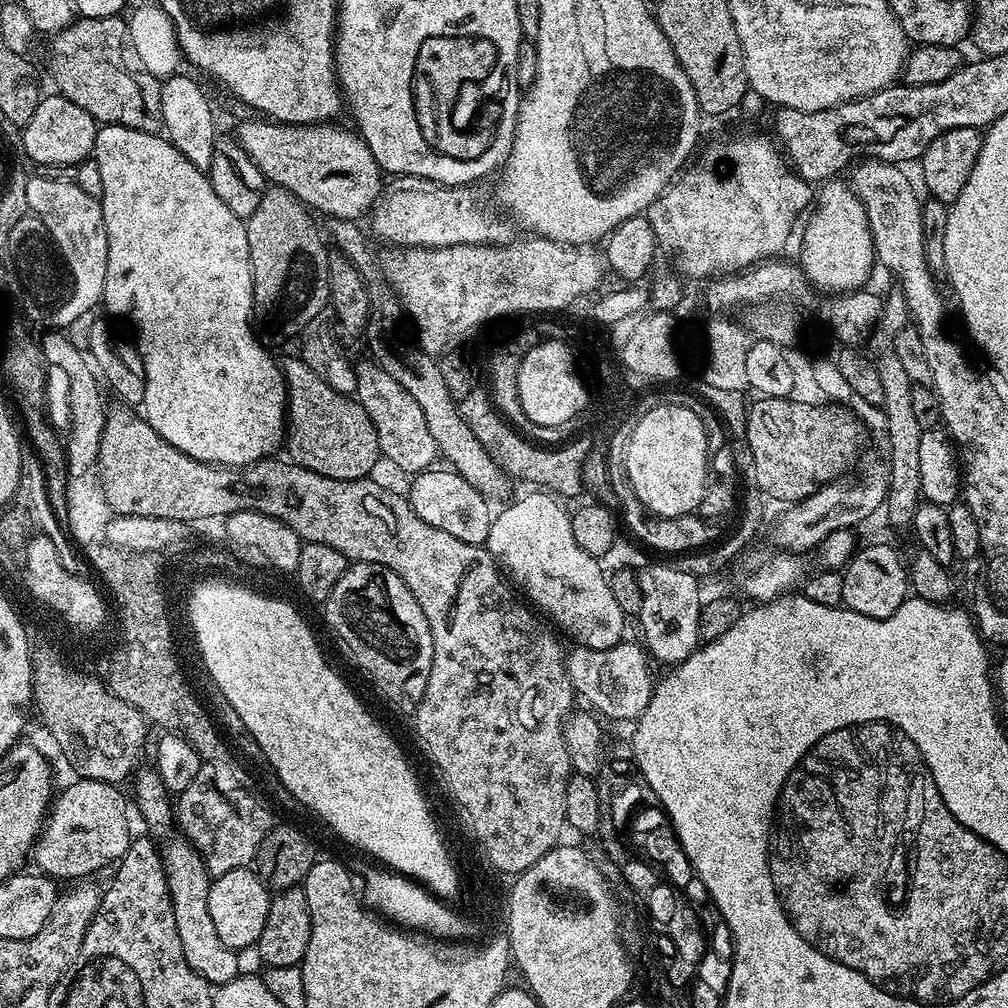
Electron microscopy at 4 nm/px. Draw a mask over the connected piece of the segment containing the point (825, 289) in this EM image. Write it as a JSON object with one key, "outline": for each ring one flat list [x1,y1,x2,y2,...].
{"outline":[[840,178,823,181,819,188,818,195,814,200,814,207,811,209,811,212,813,211,812,217,809,218,808,225,804,228,804,245,800,248,799,268,804,273,807,283,813,289,821,288,821,293,824,294,852,292,856,289,863,289,872,276,870,274,872,264,874,268,874,253,872,251,870,226,868,225,862,202,856,196,854,189,845,181,843,184]]}

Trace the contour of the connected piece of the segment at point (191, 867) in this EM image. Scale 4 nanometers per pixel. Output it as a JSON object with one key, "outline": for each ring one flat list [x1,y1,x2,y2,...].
{"outline":[[148,770,148,772,140,772,137,771,134,776,134,781,136,780,136,804,134,800,134,808,140,811,140,816,144,819,144,824,148,827,147,835,151,837,153,841,158,845,158,851,160,854,160,861,162,862,162,866,164,867,164,873,166,874,166,882,168,883,168,893,170,894,170,898,172,899,172,905,174,906,174,926,178,926,178,938,182,941,182,954,186,958,186,962,189,964,190,967,199,974,206,983,211,984,213,986,219,986,224,983,230,982,236,976,240,975,242,972,242,967,240,967,240,960,238,957,237,949,231,948,230,946,226,946,226,942,222,942,222,938,218,938,218,930,214,926,214,921,210,918,210,904,208,902,208,886,210,883,210,873,208,868,204,864,204,860,199,856,196,852,196,848,190,841,182,835,177,828,177,825,174,823,174,800,173,797,170,795,168,787,164,785,162,782,162,778,159,776,157,772,154,770]]}

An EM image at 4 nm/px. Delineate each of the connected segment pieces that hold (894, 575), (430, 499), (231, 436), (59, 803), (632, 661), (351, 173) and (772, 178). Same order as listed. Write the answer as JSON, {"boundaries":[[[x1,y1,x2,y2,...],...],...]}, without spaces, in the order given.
{"boundaries":[[[872,544,869,548,861,547,842,571,843,607,854,610,858,614,866,614,866,618,885,620,894,614,894,610,903,608,910,596,910,572,900,561,900,556,888,544]],[[425,470,415,477,412,489,406,492,406,499,411,504,414,514,422,518,430,526,438,530,446,530,446,534,453,538,462,538,467,544,483,545,490,534,490,526,494,515,494,508,466,478,462,478,455,470,436,472]],[[121,124,103,125,96,133,96,147,94,149,94,158,98,162,98,170,102,170,102,194,98,197,100,209,102,210,102,218,106,226,106,242,108,243,108,257,106,258,106,286,102,297,102,308,105,308,112,316,121,316,124,320,132,323,132,332,136,335,136,352,140,355,139,367,142,369,142,375,145,382,145,398,142,405,142,415,148,424,156,431,162,439,170,442,170,446,174,446,178,450,182,450,182,454,186,454,195,460,201,460,207,464,223,466,225,468,244,468,248,464,253,464,259,460,271,457,276,447,281,447,282,441,286,436,286,413,288,410,288,388,285,384,285,377,278,363,272,361,272,356,267,347,261,344,255,331,250,327,249,321,236,320,236,304,251,305,252,302,252,267,250,266,250,242,248,241,248,230,245,221,241,217,236,216,230,210,230,206,226,206,226,202,222,202,222,198,218,198,218,194,214,194,214,186,206,175,205,169,194,166,194,162,190,162,190,158,186,158,186,154,182,154,173,146,163,135,154,132,143,132,142,130,134,130,127,128]],[[83,778,73,779,73,784,69,786,68,789,65,790,64,793,57,795,55,799,53,799,50,805,50,811,44,821,44,827,39,836,36,837,35,844,32,845,30,849,30,860,31,863,36,863,41,873,45,876,52,877,53,880,57,882,63,882,63,880,72,880,68,882,76,882,81,878,88,878,91,872,96,872,99,868,104,868,109,864,109,866,115,865,119,862,120,859,126,854,126,850,128,849,128,845,132,843,134,839,134,833,128,829,128,808,130,812,130,804,124,801,124,796,120,793,121,789,117,787,115,784,107,784,106,782,98,782,97,780,86,780]],[[621,642,609,648,576,646,573,649,573,652,567,653,566,663,575,695,579,699,581,696,589,704,585,705,599,713,601,717,639,721,650,702,654,687,652,668,648,665,648,662,650,663,648,652,639,643,636,645,627,644,627,642]],[[252,118,244,120,236,128,234,139,241,150,248,155,250,162,262,170,265,181,277,188,285,188,295,196,301,204,309,209,321,212,332,220,361,219,360,215,367,213,376,203,377,196,382,191,382,169,376,164,372,152,366,142,360,139,355,131,347,132,344,128,335,128,332,122,318,124,281,124,267,118]],[[748,136,745,140,714,141,704,153,699,153,700,161,696,165,693,163,648,207,646,215,650,226,654,226,657,245,663,251,665,248,676,255,675,267,685,277,721,277,741,272,783,253,780,251,787,246,800,211,813,203,814,192,808,189,811,188,809,181,800,177,790,167,781,149,773,141,772,144,760,136]]]}

